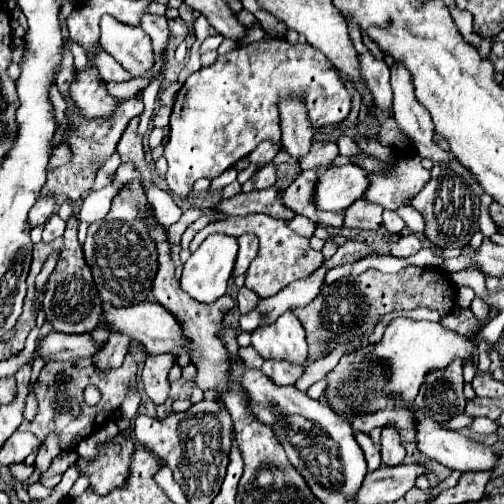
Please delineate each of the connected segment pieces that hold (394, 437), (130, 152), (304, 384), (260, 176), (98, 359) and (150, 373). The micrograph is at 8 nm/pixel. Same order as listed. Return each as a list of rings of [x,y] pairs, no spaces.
[[[383,428],[383,434],[381,434],[381,456],[383,456],[383,466],[387,466],[387,468],[399,466],[403,462],[405,448],[401,446],[397,428]]]
[[[137,116],[129,122],[127,130],[123,132],[117,152],[121,154],[121,160],[131,160],[135,166],[147,166],[145,162],[145,154],[143,154],[143,144],[141,138],[137,136]]]
[[[344,343],[330,352],[327,356],[315,361],[295,384],[295,386],[306,392],[314,383],[320,381],[330,372],[338,363],[340,358],[351,350],[349,343]]]
[[[273,162],[266,164],[260,169],[255,178],[255,189],[265,189],[275,184],[276,182],[276,167]]]
[[[111,334],[105,348],[95,354],[93,362],[95,366],[101,370],[101,368],[119,368],[123,364],[123,358],[127,354],[127,348],[129,348],[129,338],[125,338],[123,334]]]
[[[157,354],[157,356],[147,356],[141,378],[143,378],[143,388],[151,402],[155,406],[165,404],[169,400],[169,368],[173,366],[173,356],[171,354]]]

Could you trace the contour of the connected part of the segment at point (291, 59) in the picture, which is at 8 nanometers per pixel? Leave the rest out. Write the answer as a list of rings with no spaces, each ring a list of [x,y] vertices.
[[[269,36],[249,46],[239,46],[237,50],[225,56],[219,56],[213,66],[201,68],[195,74],[191,74],[177,94],[177,100],[171,112],[171,124],[169,124],[171,134],[165,146],[165,160],[169,164],[167,186],[171,188],[171,192],[179,196],[181,200],[185,200],[195,180],[217,178],[221,172],[231,168],[235,162],[249,156],[255,150],[255,146],[263,140],[281,142],[277,102],[283,96],[305,98],[313,128],[341,124],[349,116],[351,102],[353,102],[351,92],[343,86],[343,82],[337,76],[337,70],[333,68],[333,64],[325,58],[321,50],[309,44],[289,44],[287,40],[269,38]]]

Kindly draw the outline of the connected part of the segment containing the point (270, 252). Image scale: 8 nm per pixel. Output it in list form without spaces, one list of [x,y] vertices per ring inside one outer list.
[[[249,214],[249,216],[233,216],[233,220],[219,220],[219,222],[211,222],[209,226],[205,226],[203,230],[199,230],[191,242],[191,252],[195,252],[201,242],[209,236],[209,234],[233,234],[233,236],[241,236],[247,232],[253,232],[259,238],[259,254],[257,254],[257,268],[249,268],[245,274],[245,286],[249,290],[253,290],[259,298],[269,298],[273,294],[277,294],[281,288],[285,288],[289,282],[293,280],[301,280],[301,278],[309,278],[313,272],[317,272],[323,264],[323,254],[315,252],[309,246],[309,238],[303,238],[299,234],[295,234],[285,222],[275,220],[271,216],[265,214]]]

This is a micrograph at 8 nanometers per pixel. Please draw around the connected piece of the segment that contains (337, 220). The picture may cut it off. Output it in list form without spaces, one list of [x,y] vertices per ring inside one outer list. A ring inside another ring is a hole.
[[[303,170],[297,180],[283,192],[283,204],[291,208],[295,214],[307,216],[315,224],[327,226],[343,226],[345,212],[321,212],[313,204],[313,194],[317,186],[317,170]]]

